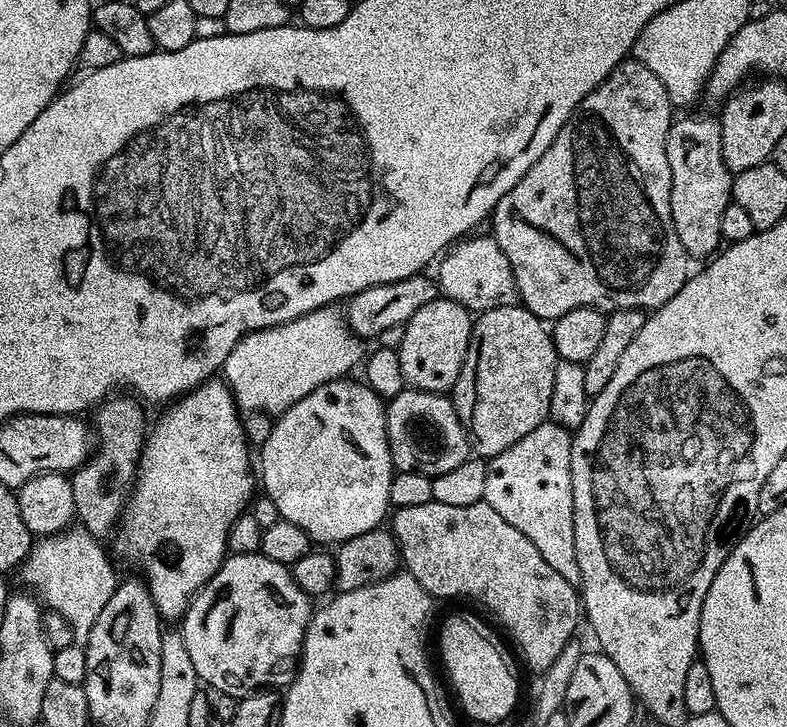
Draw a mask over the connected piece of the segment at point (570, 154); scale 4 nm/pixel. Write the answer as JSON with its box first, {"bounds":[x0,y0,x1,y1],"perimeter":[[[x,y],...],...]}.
{"bounds":[510,58,690,322],"perimeter":[[[625,58],[593,92],[586,94],[582,102],[570,114],[566,126],[558,130],[558,138],[550,142],[546,154],[530,166],[530,170],[517,184],[512,187],[510,201],[512,212],[518,219],[513,222],[512,228],[520,232],[520,260],[528,264],[528,276],[536,283],[540,296],[523,297],[523,307],[528,308],[539,320],[555,322],[566,310],[575,308],[596,308],[605,314],[617,312],[620,308],[639,308],[641,310],[655,310],[663,306],[688,281],[690,275],[690,257],[688,251],[678,242],[678,230],[674,230],[674,218],[670,210],[670,190],[672,189],[672,175],[670,162],[666,158],[666,138],[674,119],[674,105],[668,96],[666,86],[658,82],[652,71],[646,70],[635,58]]]}

